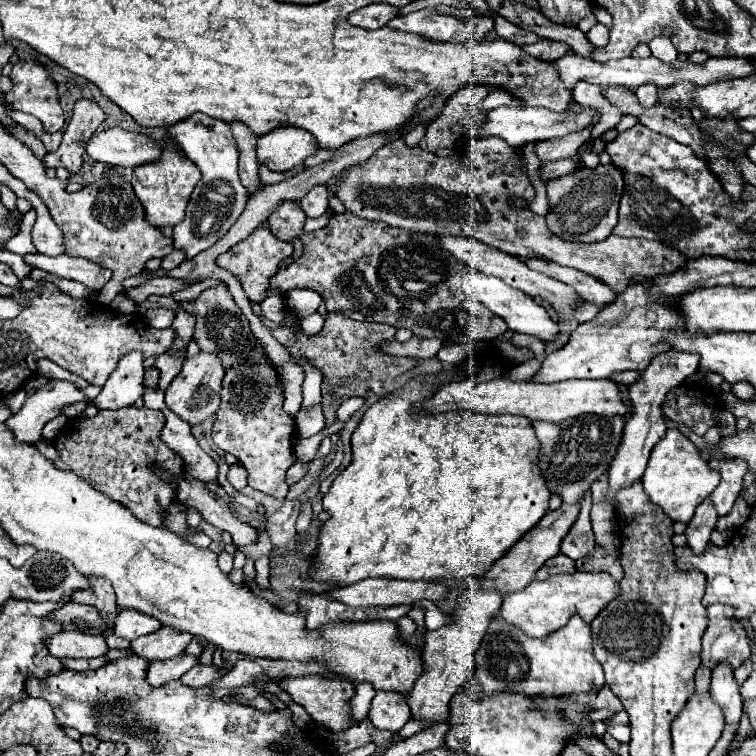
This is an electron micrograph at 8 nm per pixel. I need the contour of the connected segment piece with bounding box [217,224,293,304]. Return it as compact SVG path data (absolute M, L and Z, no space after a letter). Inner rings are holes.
M265 224L261 228L257 228L257 232L253 232L253 236L249 236L247 240L243 240L241 244L233 246L227 254L217 258L217 264L225 270L229 270L237 282L243 286L245 296L255 302L261 304L267 298L267 288L269 288L269 280L273 278L273 274L277 274L277 264L285 258L289 258L293 254L293 244L291 242L283 242L277 240L269 228L265 228Z

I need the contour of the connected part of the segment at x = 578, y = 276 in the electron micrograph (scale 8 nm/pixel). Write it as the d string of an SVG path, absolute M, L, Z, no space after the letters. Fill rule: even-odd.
M525 260L525 264L531 270L537 270L549 278L555 278L559 282L573 286L581 294L581 298L585 298L591 304L605 306L605 304L615 302L615 298L617 298L617 292L613 292L605 282L601 282L601 280L597 280L585 272L565 268L565 266L549 262L549 260Z

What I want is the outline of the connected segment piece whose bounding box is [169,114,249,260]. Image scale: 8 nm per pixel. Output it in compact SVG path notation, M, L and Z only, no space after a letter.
M197 114L189 120L183 120L181 124L169 128L169 134L173 140L181 146L181 150L187 154L189 160L197 164L203 178L195 186L191 194L191 202L185 212L185 220L179 222L173 228L173 244L175 250L181 250L187 260L197 256L203 250L209 250L217 240L221 240L229 228L235 224L235 220L245 210L245 204L249 200L239 174L237 174L237 160L239 160L239 148L235 142L235 136L231 132L231 126L205 116Z

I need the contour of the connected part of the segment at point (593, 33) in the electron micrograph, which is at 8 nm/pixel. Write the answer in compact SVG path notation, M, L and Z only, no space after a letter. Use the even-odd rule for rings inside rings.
M595 24L589 32L587 32L587 38L589 38L589 42L593 44L593 46L605 46L607 44L607 40L609 40L609 28L607 26L603 26L603 24Z

